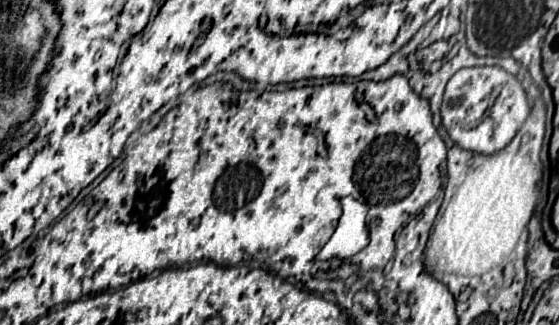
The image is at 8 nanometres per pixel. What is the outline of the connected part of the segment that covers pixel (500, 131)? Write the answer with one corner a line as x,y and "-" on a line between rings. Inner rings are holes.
498,66
462,68
458,70
458,74
452,76
452,82
446,84
444,102
442,102
442,124
448,130
452,142
458,144
462,150
478,154
496,154
504,150
512,142
524,120
528,118
528,114
530,114
530,104
524,88
512,74
504,72
-
496,86
502,86
502,90
496,96
490,114
484,116
488,110
490,94

